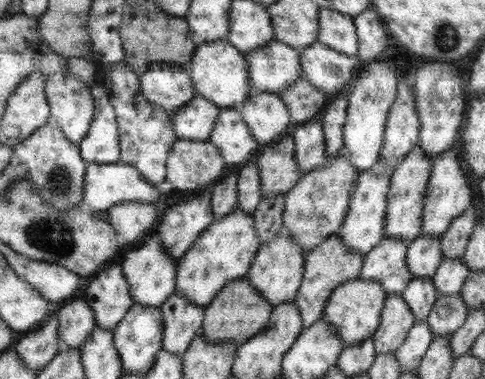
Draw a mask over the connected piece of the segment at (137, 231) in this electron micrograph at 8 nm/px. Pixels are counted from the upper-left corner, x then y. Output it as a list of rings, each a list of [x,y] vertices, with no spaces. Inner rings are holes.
[[[122,202],[107,211],[109,224],[121,243],[135,243],[143,241],[159,221],[155,204],[145,202]]]

